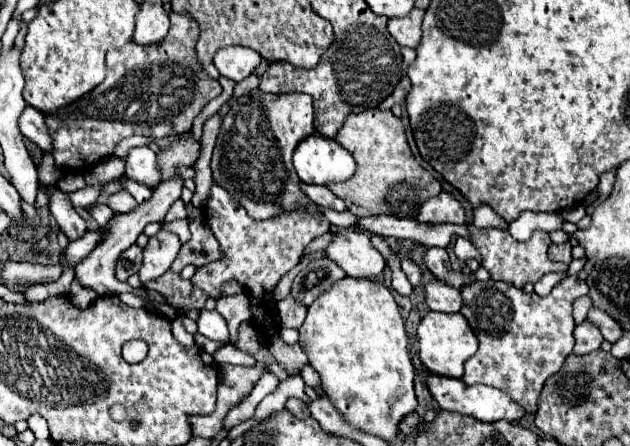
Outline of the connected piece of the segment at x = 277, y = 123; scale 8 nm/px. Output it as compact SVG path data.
M253 90L241 96L229 116L223 118L211 158L213 182L223 186L253 220L269 220L285 210L323 216L321 208L301 190L301 180L291 162L297 144L315 132L311 102L307 94L273 96Z

